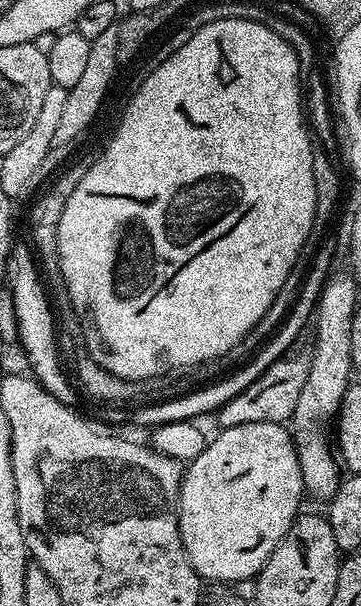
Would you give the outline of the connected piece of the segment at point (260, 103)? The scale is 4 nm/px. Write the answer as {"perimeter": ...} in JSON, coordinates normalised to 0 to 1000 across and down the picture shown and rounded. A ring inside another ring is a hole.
{"perimeter":[[[657,28],[593,31],[584,38],[571,38],[560,45],[529,50],[521,68],[510,68],[510,74],[482,78],[468,94],[446,99],[435,107],[440,111],[385,140],[382,152],[363,160],[360,172],[352,173],[349,185],[341,186],[338,198],[330,200],[327,211],[319,213],[316,224],[305,229],[305,238],[283,249],[283,257],[260,271],[252,267],[241,274],[222,305],[211,305],[211,312],[199,312],[199,325],[188,325],[188,338],[177,338],[177,351],[166,351],[166,365],[155,378],[166,450],[183,465],[199,503],[244,535],[233,546],[235,578],[247,581],[260,597],[283,604],[299,616],[363,629],[446,622],[454,617],[476,616],[482,611],[512,611],[537,607],[554,599],[604,596],[612,586],[632,583],[637,586],[679,553],[742,517],[745,507],[767,485],[776,483],[778,472],[787,470],[803,447],[831,434],[825,419],[834,417],[837,406],[856,394],[864,394],[870,353],[875,351],[875,300],[867,299],[867,259],[875,243],[870,236],[859,238],[864,216],[853,208],[850,185],[842,182],[842,111],[839,106],[828,104],[809,73],[801,73],[787,61],[776,61],[745,45],[695,31]]]}

